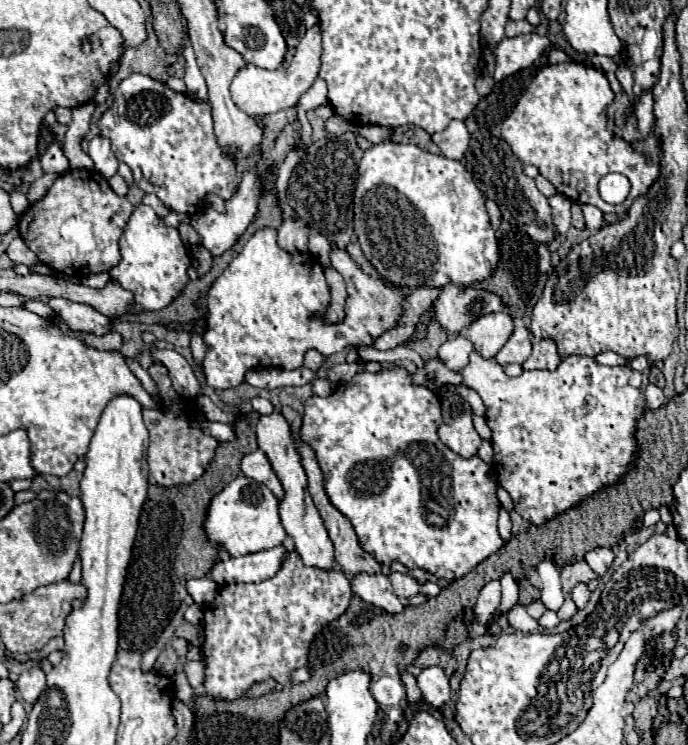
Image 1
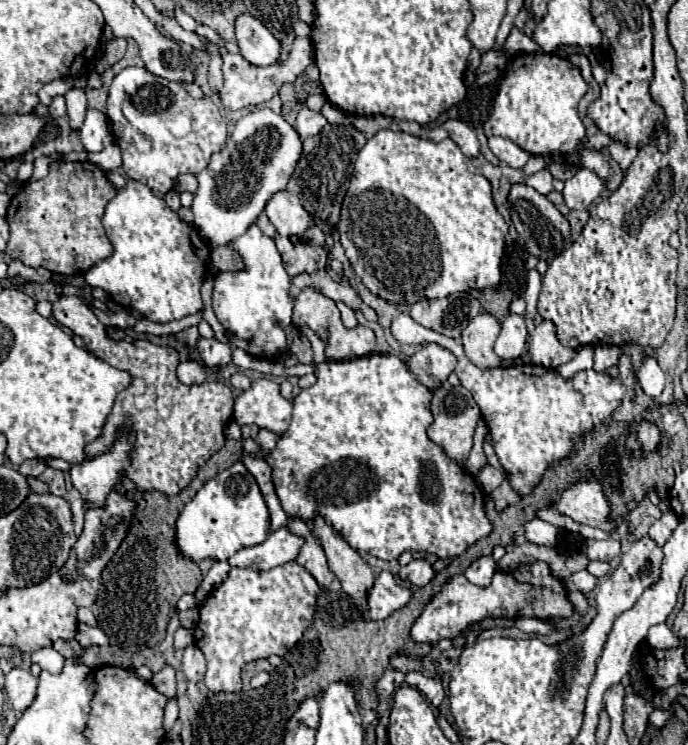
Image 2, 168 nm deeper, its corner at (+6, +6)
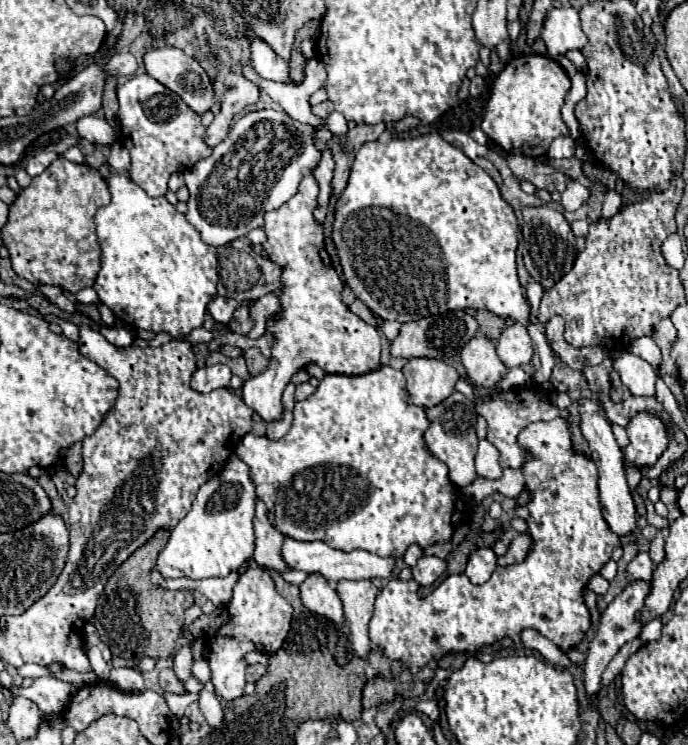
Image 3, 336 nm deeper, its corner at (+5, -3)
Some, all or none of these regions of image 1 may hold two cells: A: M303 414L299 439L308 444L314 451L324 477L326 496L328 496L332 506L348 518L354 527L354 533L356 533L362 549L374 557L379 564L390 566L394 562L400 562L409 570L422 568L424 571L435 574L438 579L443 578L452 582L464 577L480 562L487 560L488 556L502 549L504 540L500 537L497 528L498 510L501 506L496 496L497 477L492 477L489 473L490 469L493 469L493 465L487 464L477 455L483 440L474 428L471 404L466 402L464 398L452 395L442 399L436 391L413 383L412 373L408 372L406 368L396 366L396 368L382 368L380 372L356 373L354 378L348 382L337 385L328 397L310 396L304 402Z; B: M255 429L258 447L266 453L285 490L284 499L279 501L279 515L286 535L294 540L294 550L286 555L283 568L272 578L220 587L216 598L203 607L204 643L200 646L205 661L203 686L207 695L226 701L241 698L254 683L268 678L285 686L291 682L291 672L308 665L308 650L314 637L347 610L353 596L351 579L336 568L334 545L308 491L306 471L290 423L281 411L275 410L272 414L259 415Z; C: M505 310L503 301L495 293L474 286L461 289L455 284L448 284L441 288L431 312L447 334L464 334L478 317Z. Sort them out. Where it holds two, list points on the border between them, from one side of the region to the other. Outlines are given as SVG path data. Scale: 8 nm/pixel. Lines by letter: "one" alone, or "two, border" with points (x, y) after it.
A: two, border (441, 398), (440, 412), (442, 421), (436, 430), (439, 439), (463, 457), (476, 455)
B: two, border (294, 549), (306, 565), (319, 567), (324, 570), (335, 568)
C: one

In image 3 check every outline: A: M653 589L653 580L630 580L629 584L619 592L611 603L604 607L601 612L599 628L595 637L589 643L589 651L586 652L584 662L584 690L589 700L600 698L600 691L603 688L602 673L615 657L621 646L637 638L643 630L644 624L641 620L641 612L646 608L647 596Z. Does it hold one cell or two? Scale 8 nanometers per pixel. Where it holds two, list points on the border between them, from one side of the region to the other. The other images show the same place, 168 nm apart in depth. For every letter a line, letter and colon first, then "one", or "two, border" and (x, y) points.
A: one

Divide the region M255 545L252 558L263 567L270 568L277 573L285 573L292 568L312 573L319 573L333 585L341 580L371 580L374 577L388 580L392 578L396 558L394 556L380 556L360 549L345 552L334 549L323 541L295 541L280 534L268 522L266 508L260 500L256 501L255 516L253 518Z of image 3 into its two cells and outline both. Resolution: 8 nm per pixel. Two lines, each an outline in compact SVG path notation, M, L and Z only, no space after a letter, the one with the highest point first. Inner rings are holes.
M260 500L256 501L255 516L253 518L255 545L252 558L263 567L270 568L277 573L285 573L292 568L285 563L282 556L282 545L285 536L280 534L268 522L266 508Z
M286 537L282 545L282 556L289 567L310 574L319 573L333 585L341 580L371 580L374 577L386 581L388 578L392 578L396 565L394 556L380 556L360 549L349 552L339 551L323 541L304 542Z

